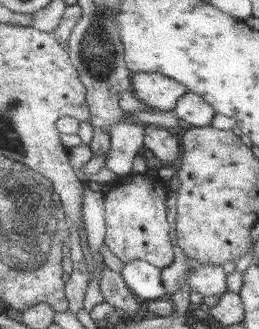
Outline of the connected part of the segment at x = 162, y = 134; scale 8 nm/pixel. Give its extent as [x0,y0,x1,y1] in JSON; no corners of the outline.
[143,125,181,166]

